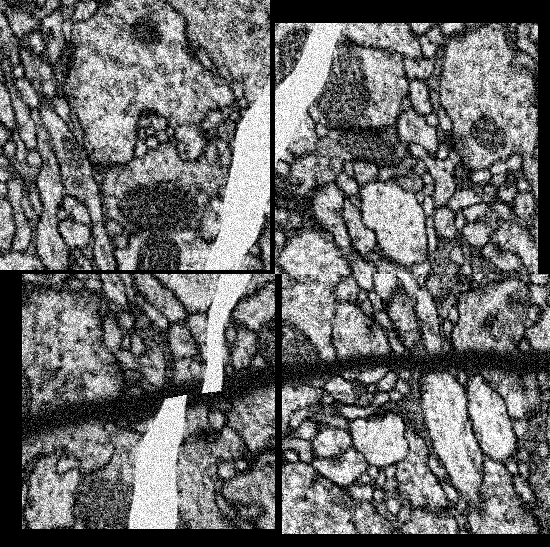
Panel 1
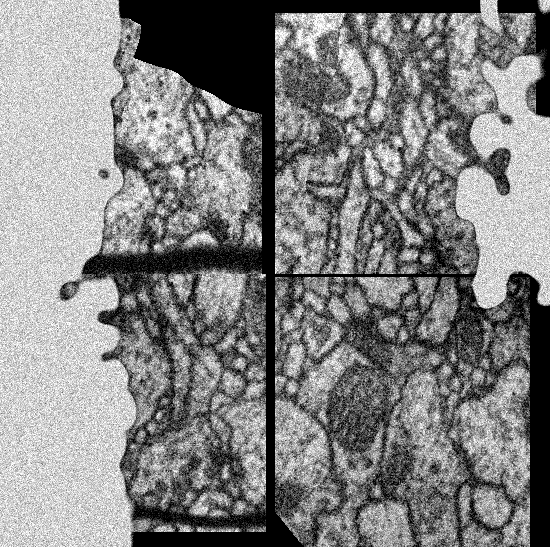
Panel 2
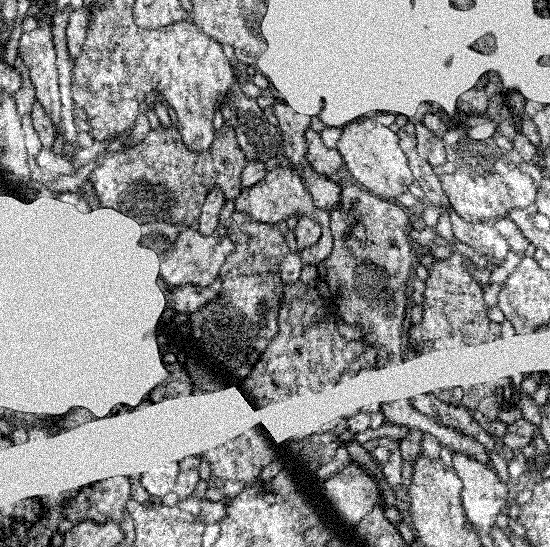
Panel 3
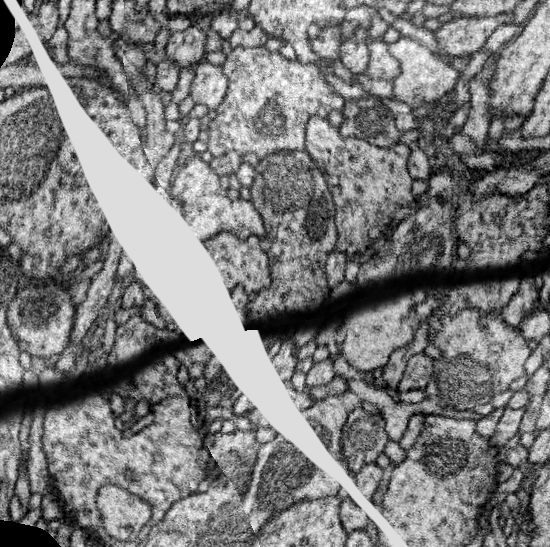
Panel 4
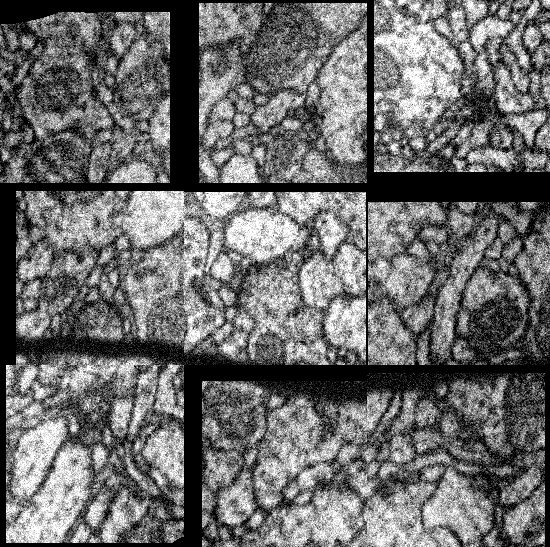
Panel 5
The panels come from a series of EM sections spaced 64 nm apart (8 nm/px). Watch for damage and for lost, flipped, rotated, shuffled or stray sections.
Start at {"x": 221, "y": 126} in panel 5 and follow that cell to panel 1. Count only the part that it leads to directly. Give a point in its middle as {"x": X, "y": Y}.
{"x": 364, "y": 171}

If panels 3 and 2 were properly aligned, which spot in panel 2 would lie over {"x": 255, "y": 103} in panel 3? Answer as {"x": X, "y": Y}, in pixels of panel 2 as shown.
{"x": 454, "y": 369}

